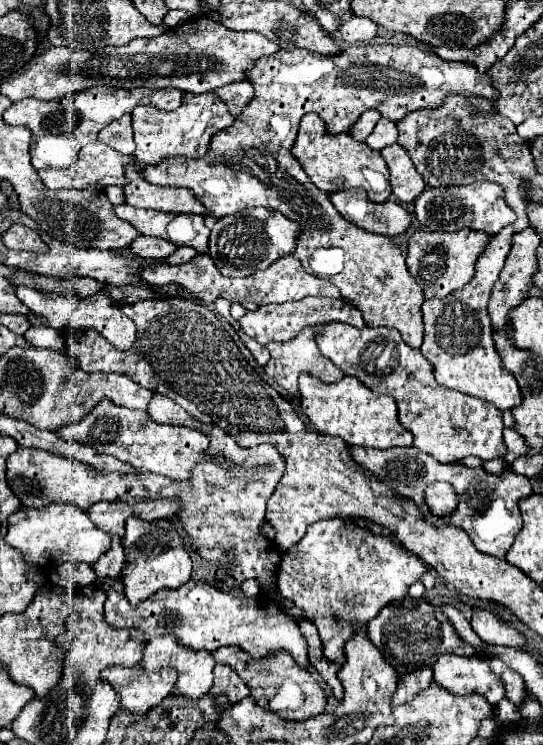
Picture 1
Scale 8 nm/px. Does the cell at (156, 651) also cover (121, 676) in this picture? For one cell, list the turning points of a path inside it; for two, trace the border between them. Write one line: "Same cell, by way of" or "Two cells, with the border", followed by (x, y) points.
Two cells, with the border (140, 663), (143, 669), (147, 671), (158, 671), (169, 667), (175, 669), (177, 671), (177, 682), (173, 693)

